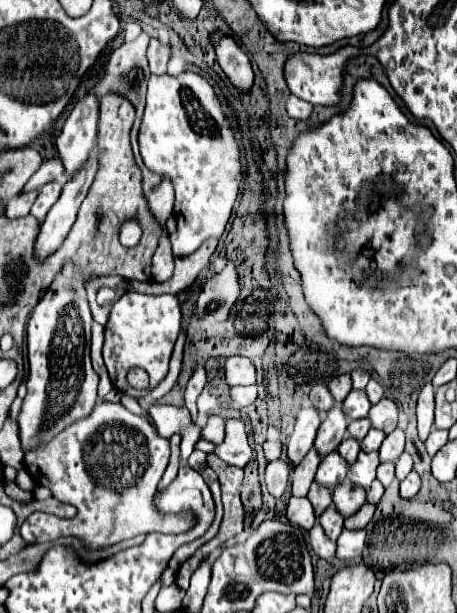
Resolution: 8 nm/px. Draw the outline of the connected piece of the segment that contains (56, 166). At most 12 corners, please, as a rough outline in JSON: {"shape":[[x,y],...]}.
{"shape":[[57,157],[45,159],[25,183],[25,191],[63,177]]}

